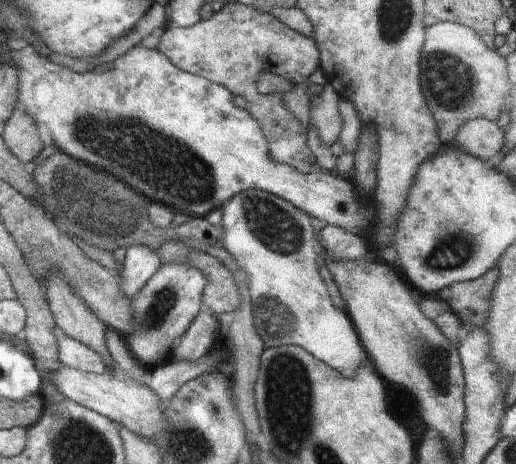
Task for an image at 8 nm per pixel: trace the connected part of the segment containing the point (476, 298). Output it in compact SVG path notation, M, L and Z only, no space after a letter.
M494 265L480 278L460 282L450 287L450 300L447 301L452 311L463 324L483 327L490 316L490 298L500 272Z

